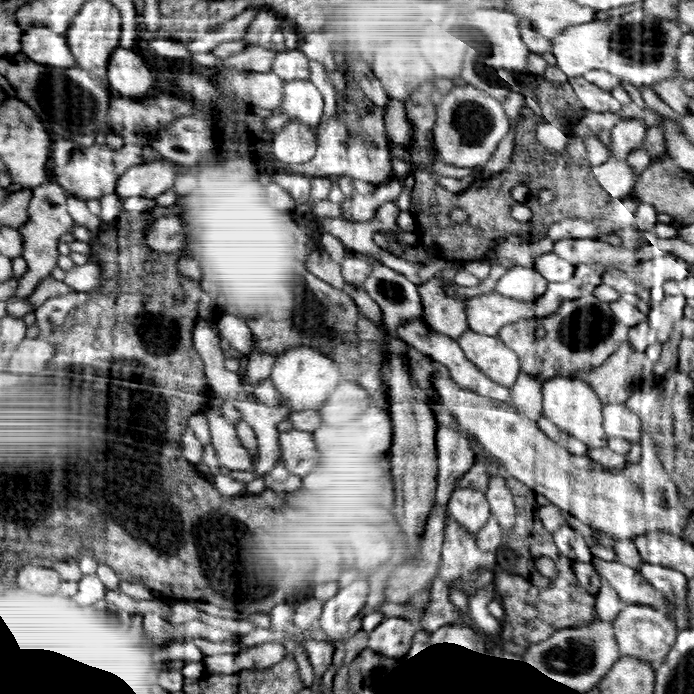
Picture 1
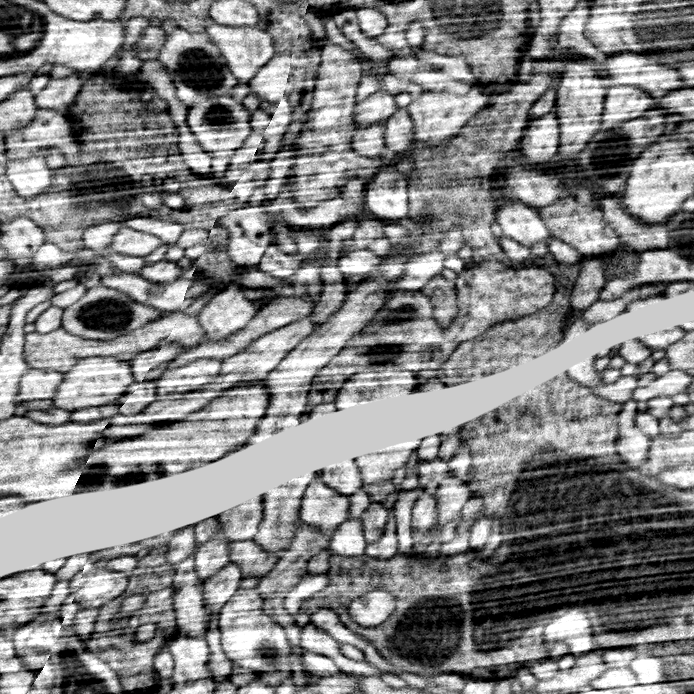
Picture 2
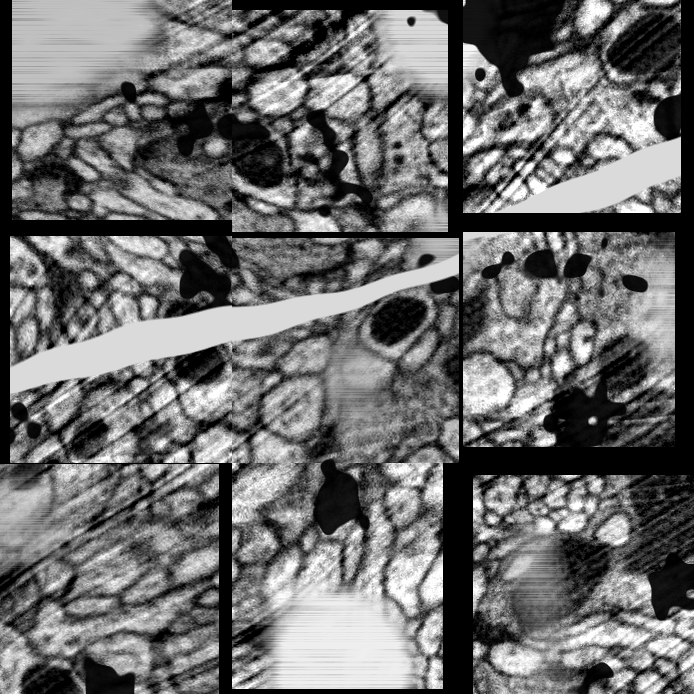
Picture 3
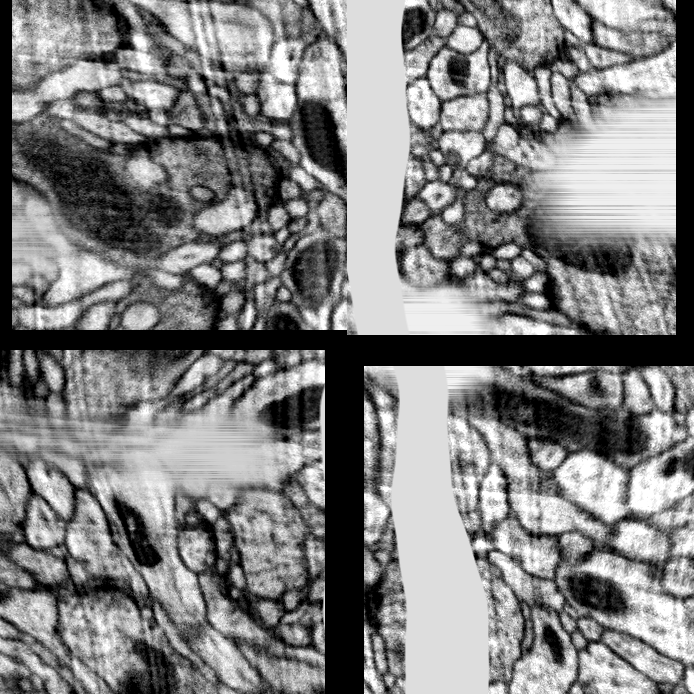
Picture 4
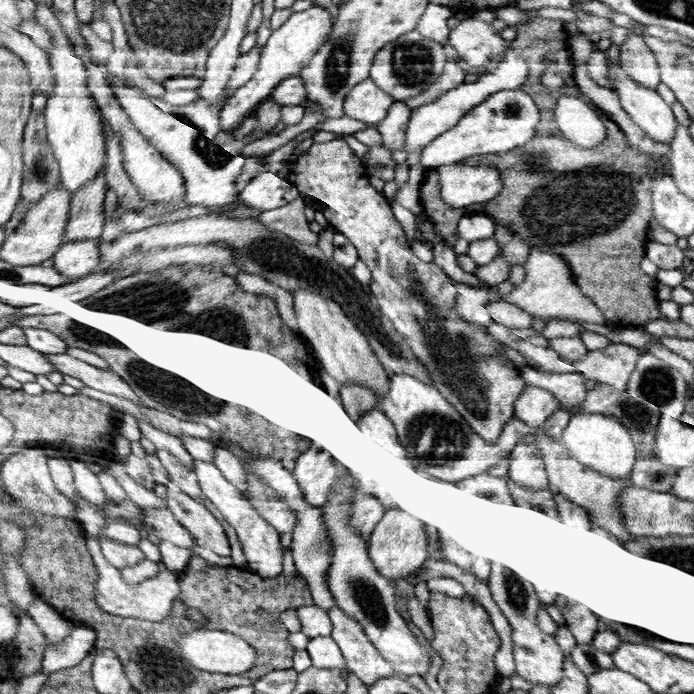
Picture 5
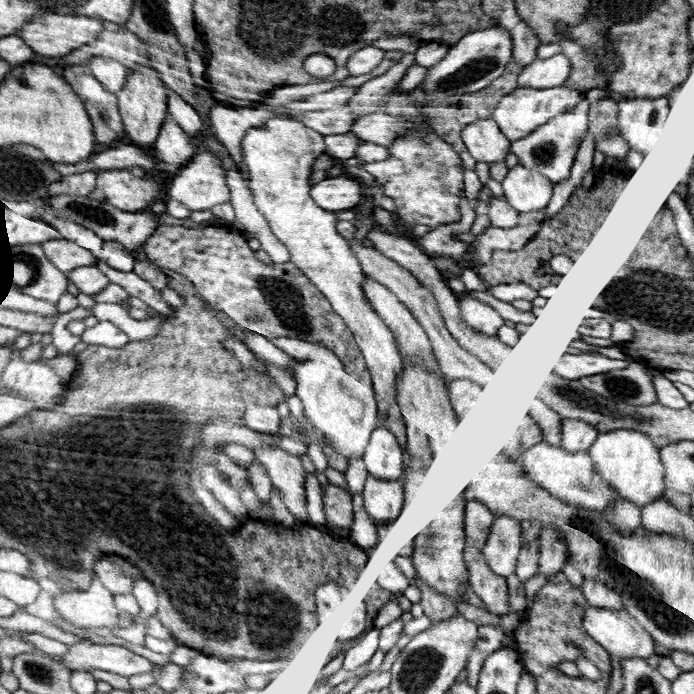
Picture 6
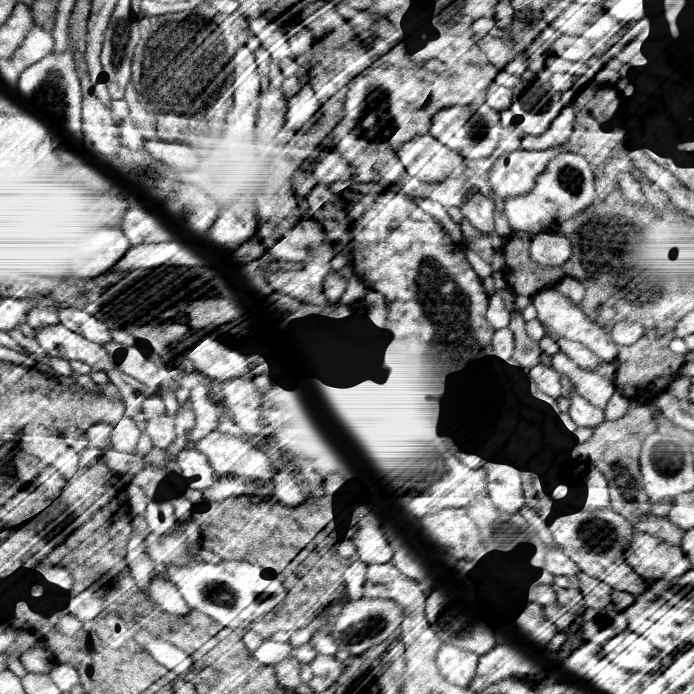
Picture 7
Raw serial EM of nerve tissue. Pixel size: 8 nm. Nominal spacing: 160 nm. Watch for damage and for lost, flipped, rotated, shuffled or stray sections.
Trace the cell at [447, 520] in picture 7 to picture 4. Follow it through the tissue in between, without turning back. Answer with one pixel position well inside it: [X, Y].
[541, 556]

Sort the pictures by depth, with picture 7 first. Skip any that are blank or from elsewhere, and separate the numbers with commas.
7, 5, 4, 6, 2, 1, 3

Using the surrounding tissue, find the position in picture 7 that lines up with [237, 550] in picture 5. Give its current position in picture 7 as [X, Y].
[277, 485]

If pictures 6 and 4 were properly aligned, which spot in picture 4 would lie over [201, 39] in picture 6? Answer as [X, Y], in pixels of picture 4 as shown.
[50, 370]

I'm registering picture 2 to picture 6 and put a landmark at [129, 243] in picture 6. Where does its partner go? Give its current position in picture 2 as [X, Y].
[573, 286]

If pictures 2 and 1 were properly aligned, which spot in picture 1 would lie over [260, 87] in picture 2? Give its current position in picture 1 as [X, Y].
[433, 79]

